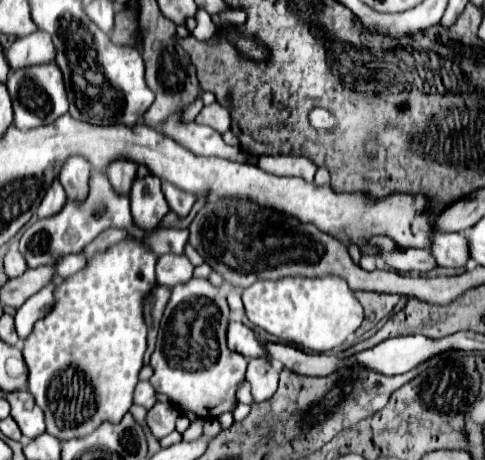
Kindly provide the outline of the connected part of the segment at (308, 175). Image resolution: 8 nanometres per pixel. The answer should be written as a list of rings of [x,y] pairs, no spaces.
[[[262,155],[258,158],[258,166],[270,174],[298,176],[298,178],[304,178],[306,182],[314,182],[317,171],[315,164],[302,155]]]

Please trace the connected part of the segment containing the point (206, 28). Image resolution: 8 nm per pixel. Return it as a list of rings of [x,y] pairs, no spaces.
[[[198,8],[198,12],[196,12],[196,28],[192,30],[192,36],[200,38],[200,40],[208,40],[208,38],[214,36],[214,32],[216,32],[216,26],[212,24],[210,14],[206,10]]]

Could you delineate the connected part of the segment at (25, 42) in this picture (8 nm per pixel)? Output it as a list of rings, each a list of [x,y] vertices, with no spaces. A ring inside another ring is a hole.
[[[36,30],[28,36],[16,38],[6,54],[8,54],[8,64],[12,64],[12,70],[16,70],[16,68],[24,68],[24,64],[52,62],[56,50],[48,32]]]

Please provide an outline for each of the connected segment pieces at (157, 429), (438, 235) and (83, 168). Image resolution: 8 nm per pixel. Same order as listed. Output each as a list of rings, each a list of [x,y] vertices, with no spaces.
[[[158,402],[152,410],[148,410],[148,426],[156,438],[164,438],[174,430],[178,416],[180,412],[172,404]]]
[[[432,232],[430,254],[438,266],[466,266],[468,264],[468,240],[458,232]]]
[[[70,156],[60,172],[60,182],[64,184],[66,196],[84,196],[88,192],[88,176],[90,176],[90,162],[84,156]]]

